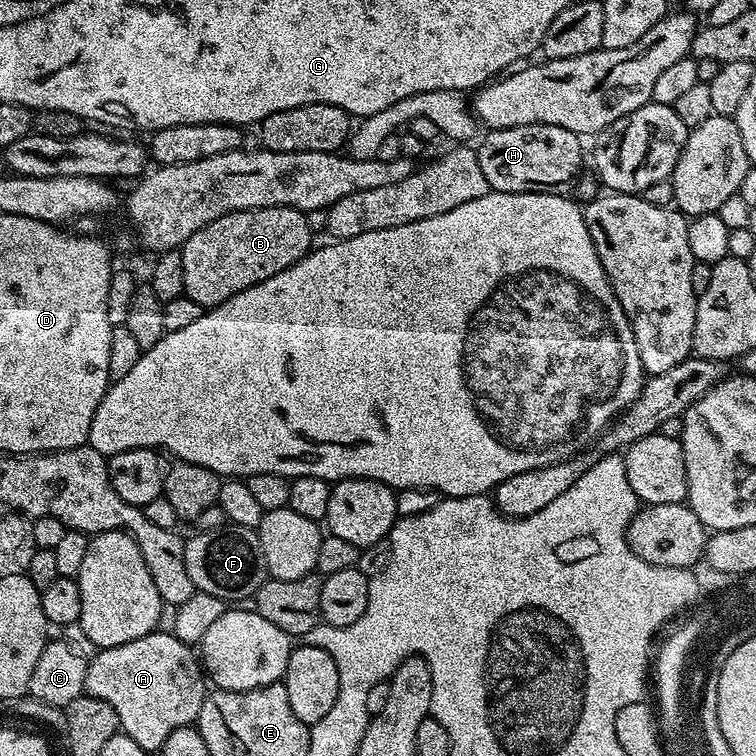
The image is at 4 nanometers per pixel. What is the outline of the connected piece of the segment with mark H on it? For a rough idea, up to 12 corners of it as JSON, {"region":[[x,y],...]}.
{"region":[[562,126],[493,128],[476,148],[493,192],[554,192],[586,152]]}

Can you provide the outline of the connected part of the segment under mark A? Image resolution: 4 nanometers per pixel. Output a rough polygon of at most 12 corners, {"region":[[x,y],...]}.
{"region":[[157,630],[88,660],[84,690],[156,754],[195,725],[197,653]]}

